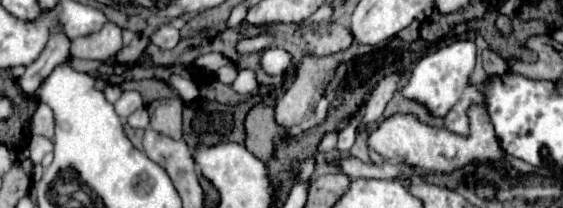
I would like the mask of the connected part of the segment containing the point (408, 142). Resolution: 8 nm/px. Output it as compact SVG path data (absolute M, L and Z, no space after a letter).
M472 104L468 110L470 118L470 134L460 136L444 126L426 126L412 114L392 114L390 118L382 120L372 132L368 132L368 146L374 148L382 158L392 162L404 162L408 166L418 166L426 172L452 172L462 168L468 162L496 162L498 168L508 170L510 166L502 160L502 152L496 144L494 126L488 118L484 104Z

